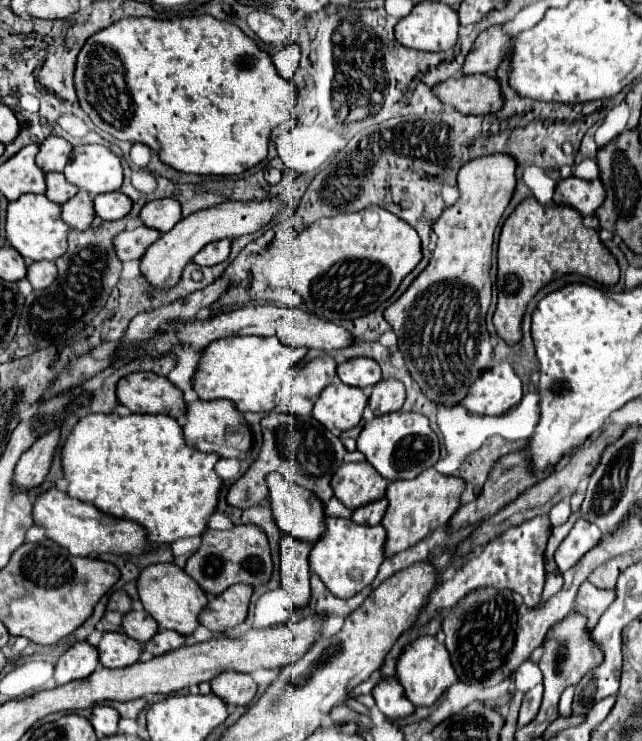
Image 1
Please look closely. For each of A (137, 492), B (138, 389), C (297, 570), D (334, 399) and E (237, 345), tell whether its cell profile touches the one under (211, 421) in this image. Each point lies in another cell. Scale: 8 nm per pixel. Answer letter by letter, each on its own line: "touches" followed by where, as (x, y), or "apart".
A: touches (194, 445)
B: touches (185, 414)
C: apart
D: apart
E: touches (225, 399)

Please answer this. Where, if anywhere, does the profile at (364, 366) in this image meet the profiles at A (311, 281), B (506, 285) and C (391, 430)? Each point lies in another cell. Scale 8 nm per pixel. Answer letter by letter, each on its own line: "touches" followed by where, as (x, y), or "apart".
A: apart
B: apart
C: apart

